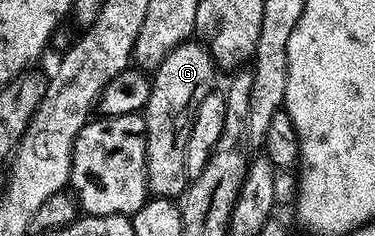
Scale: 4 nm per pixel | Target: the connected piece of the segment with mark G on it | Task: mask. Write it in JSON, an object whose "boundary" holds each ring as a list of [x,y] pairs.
{"boundary":[[[190,39],[185,44],[175,47],[159,63],[159,67],[152,70],[153,86],[143,110],[145,119],[145,174],[149,180],[149,193],[153,197],[168,197],[177,199],[184,194],[191,178],[187,171],[187,139],[191,139],[191,127],[195,123],[195,111],[199,111],[199,103],[208,93],[214,92],[213,80],[219,76],[219,70],[213,63],[213,56],[208,48],[196,40]]]}

